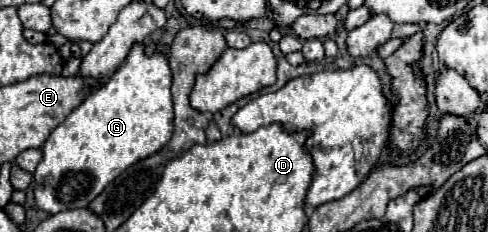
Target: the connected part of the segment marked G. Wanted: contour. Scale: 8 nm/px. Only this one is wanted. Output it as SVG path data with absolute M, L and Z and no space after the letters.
M135 44L127 60L117 68L117 72L101 88L91 92L89 98L85 98L85 102L77 106L65 118L65 122L61 122L45 140L41 148L43 160L33 172L33 182L35 182L33 192L39 210L47 214L57 214L61 210L85 208L123 170L161 150L173 134L173 102L169 88L171 88L171 70L167 58L163 54L145 56L143 44Z

